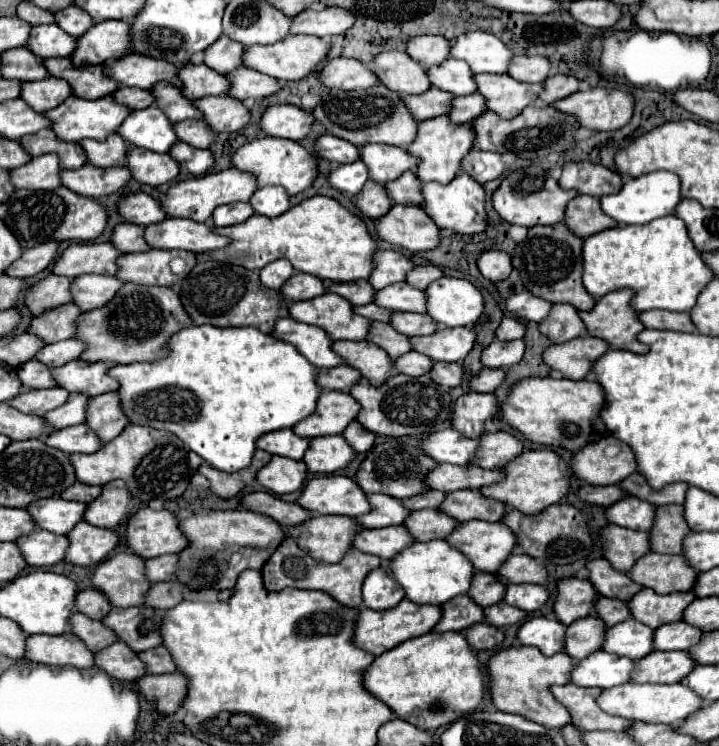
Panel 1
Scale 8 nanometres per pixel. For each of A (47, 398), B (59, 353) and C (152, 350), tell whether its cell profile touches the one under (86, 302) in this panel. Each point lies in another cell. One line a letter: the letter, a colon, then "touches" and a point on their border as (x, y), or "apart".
A: apart
B: apart
C: touches (106, 302)

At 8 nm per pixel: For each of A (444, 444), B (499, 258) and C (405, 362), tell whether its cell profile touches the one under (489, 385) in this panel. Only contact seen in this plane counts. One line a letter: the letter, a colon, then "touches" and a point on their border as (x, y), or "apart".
A: apart
B: apart
C: apart

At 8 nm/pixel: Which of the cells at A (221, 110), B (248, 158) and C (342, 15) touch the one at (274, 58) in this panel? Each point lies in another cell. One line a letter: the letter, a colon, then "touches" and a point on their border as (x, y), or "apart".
A: apart
B: apart
C: touches (310, 35)

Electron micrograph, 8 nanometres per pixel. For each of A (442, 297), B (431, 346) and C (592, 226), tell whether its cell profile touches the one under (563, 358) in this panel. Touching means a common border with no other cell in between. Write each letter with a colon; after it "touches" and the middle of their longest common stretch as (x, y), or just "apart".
A: apart
B: apart
C: apart

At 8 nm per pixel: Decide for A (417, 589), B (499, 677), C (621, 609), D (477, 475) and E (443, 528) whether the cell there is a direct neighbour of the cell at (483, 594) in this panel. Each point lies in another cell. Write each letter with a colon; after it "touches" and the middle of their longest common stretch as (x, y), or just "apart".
A: touches (470, 582)
B: apart
C: apart
D: apart
E: apart

